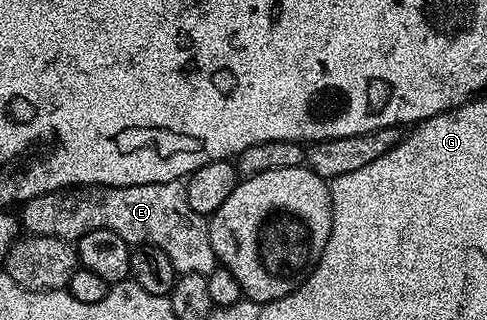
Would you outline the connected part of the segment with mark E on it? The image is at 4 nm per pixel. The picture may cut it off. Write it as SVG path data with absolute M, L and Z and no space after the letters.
M177 181L130 187L66 187L60 191L43 193L20 204L19 223L28 234L70 241L82 239L87 233L91 233L91 229L111 229L111 233L119 233L119 237L123 237L123 241L130 245L146 243L163 249L163 253L171 257L171 265L175 265L178 273L183 275L199 273L209 276L219 266L215 249L211 249L209 220L206 216L195 213L191 205L187 205L184 186Z

